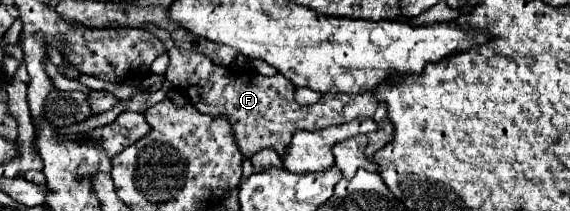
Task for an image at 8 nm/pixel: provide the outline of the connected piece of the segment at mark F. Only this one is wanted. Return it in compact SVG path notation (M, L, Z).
M171 47L167 51L169 67L165 71L165 79L173 85L181 85L181 91L189 97L189 101L211 117L229 117L233 121L233 137L237 137L237 147L243 157L253 157L257 151L271 147L281 153L289 147L289 141L295 131L319 131L331 125L349 123L355 117L373 117L377 109L377 97L373 93L361 95L323 95L323 99L315 105L299 105L293 99L295 85L285 79L281 73L275 77L265 77L249 69L235 67L219 67L209 61L207 55Z

